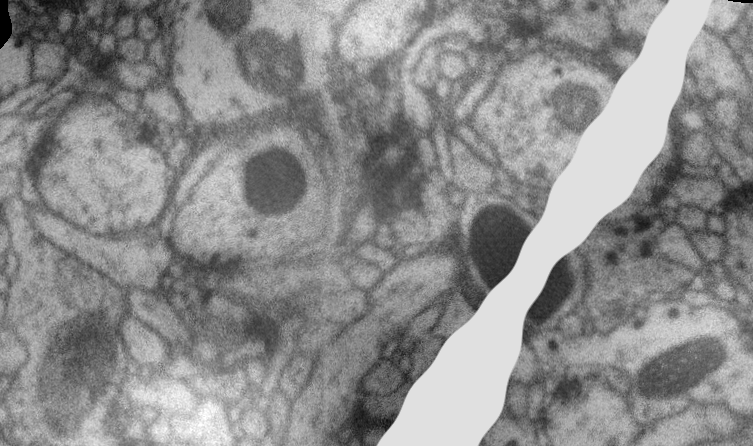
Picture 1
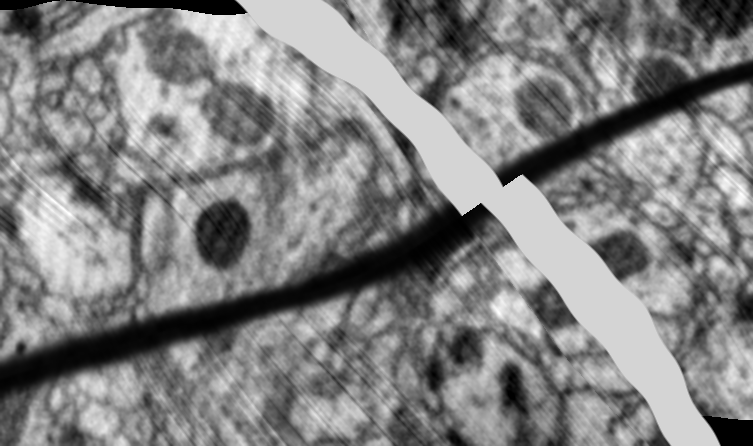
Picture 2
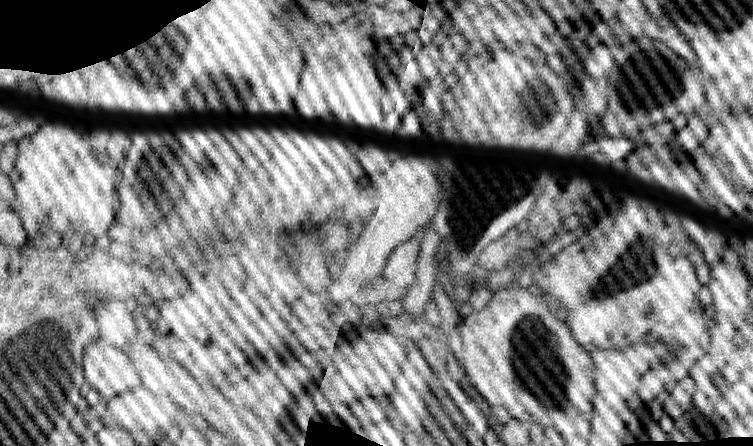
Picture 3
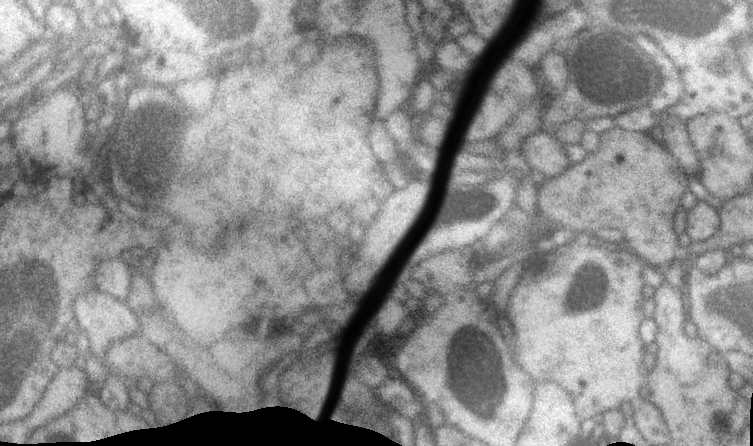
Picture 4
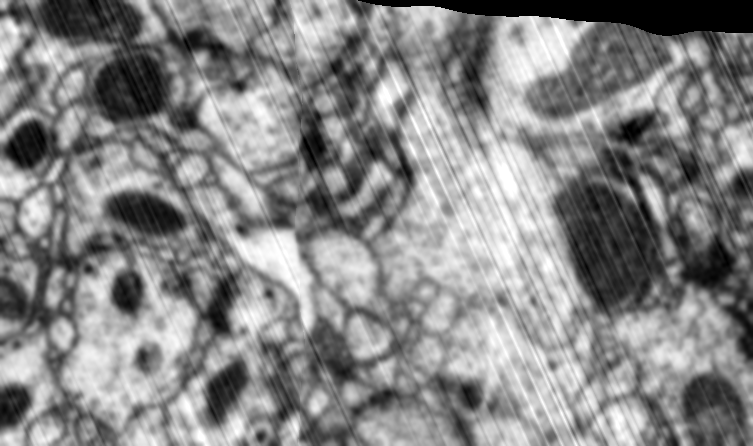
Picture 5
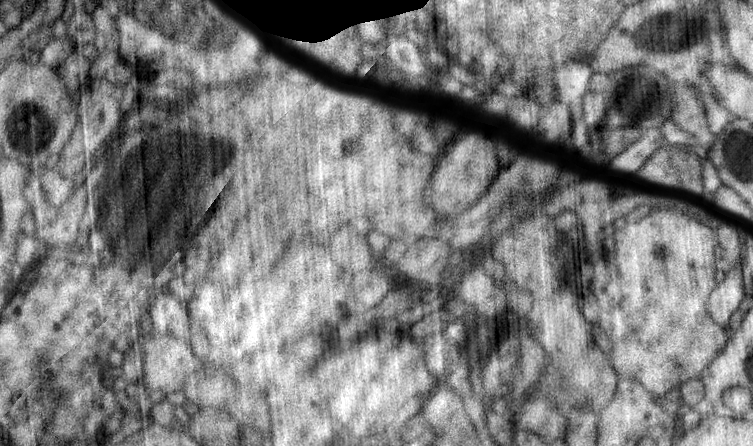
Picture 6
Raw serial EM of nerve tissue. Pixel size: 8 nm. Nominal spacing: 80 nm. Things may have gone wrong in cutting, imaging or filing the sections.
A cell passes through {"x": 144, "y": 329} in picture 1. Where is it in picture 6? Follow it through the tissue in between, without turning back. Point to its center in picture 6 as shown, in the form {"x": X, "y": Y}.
{"x": 166, "y": 362}

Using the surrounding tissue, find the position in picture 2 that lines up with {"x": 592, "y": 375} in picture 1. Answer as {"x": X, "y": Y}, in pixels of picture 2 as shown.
{"x": 488, "y": 334}

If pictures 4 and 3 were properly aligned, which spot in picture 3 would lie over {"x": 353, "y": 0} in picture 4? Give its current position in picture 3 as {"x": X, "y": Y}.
{"x": 332, "y": 59}

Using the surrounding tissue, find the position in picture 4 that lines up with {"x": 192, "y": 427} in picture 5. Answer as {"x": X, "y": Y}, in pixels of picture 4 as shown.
{"x": 508, "y": 405}

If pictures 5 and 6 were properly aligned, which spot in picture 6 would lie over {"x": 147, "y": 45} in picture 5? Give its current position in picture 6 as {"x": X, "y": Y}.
{"x": 624, "y": 59}

